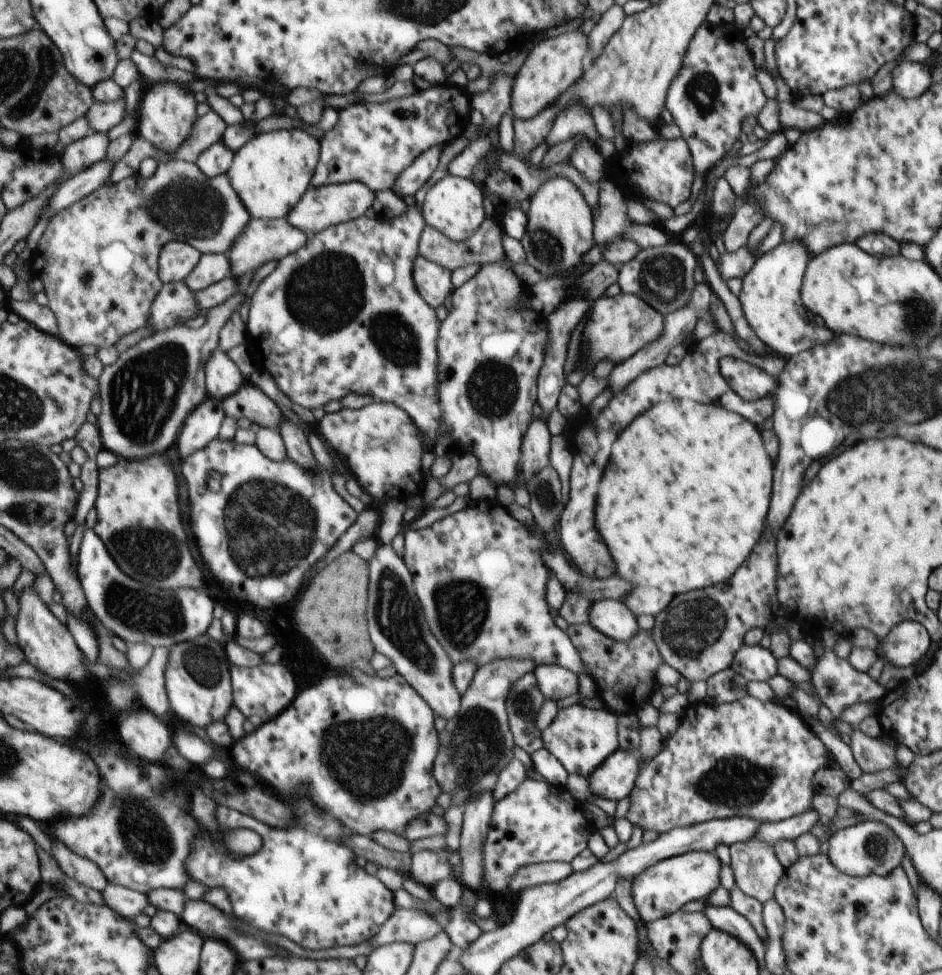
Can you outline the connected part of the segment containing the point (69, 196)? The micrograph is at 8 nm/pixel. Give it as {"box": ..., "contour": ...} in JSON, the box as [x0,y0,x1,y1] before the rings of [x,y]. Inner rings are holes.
{"box":[42,158,116,221],"contour":[[[106,158],[86,172],[78,174],[76,178],[72,178],[68,184],[62,184],[62,188],[52,196],[52,200],[48,204],[48,210],[44,212],[42,219],[51,221],[62,210],[74,206],[89,194],[102,188],[109,180],[112,180],[116,165]]]}

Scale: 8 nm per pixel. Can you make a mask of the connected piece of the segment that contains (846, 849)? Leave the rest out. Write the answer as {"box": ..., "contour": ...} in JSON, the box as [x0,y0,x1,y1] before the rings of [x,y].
{"box":[827,820,907,876],"contour":[[[868,820],[847,826],[829,836],[828,842],[830,848],[827,854],[831,857],[832,864],[848,876],[886,876],[900,867],[907,853],[907,848],[898,834],[883,821]]]}

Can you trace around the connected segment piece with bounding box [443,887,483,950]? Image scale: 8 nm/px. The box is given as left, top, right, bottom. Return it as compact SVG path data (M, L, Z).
M464 887L460 902L450 909L448 914L448 924L443 930L450 936L454 947L460 950L466 950L474 940L478 940L478 936L483 935L483 930L480 930L474 922L472 922L472 910L476 906L475 892L472 892L468 887Z

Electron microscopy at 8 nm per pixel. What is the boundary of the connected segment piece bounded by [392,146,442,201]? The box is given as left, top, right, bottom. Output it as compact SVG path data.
M439 146L430 148L420 155L406 171L403 171L392 188L392 192L404 201L404 196L414 196L424 184L426 180L432 176L432 172L438 166L438 158L440 158Z

